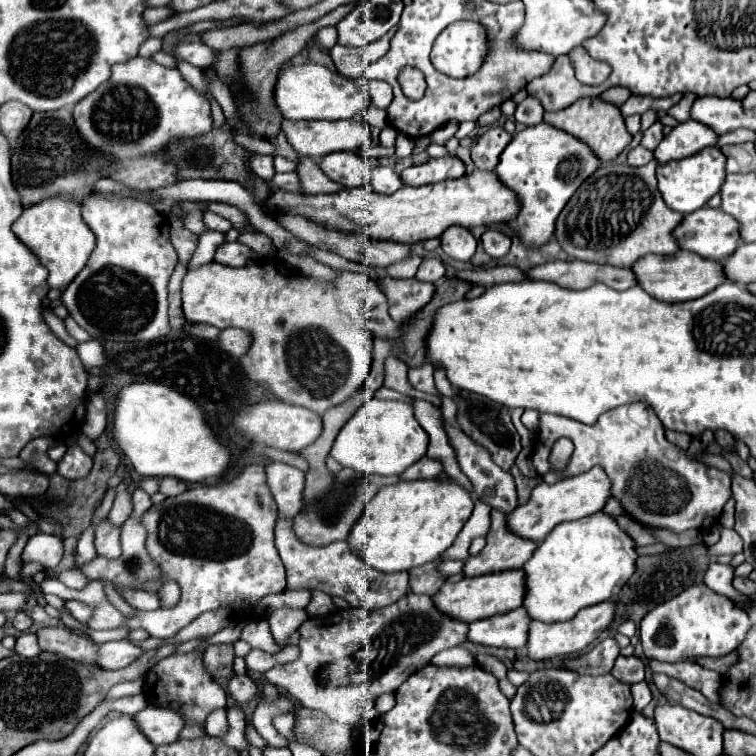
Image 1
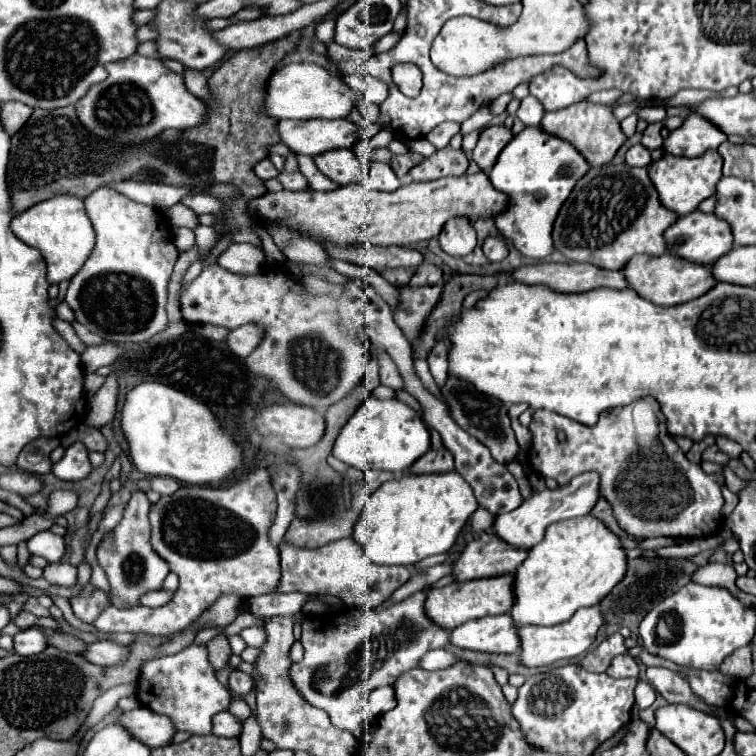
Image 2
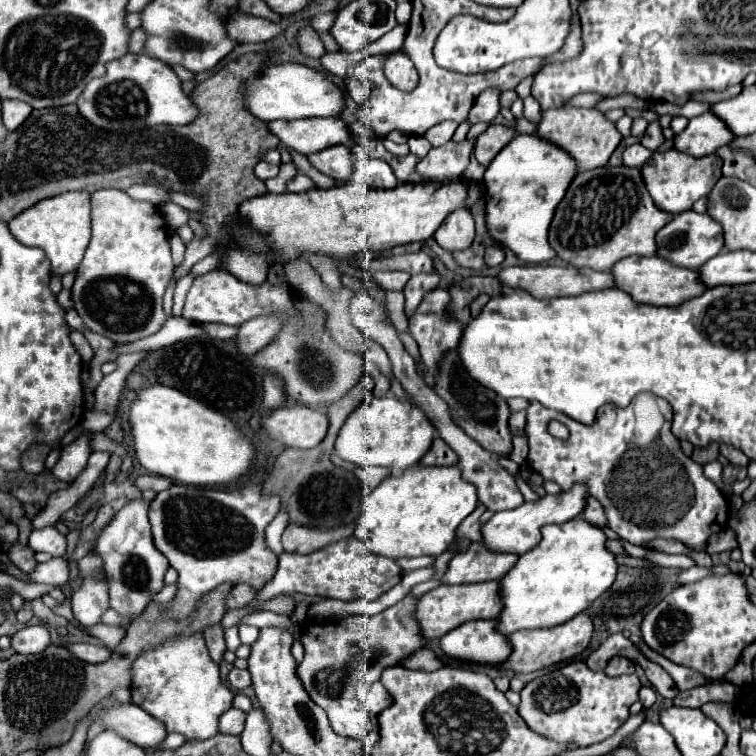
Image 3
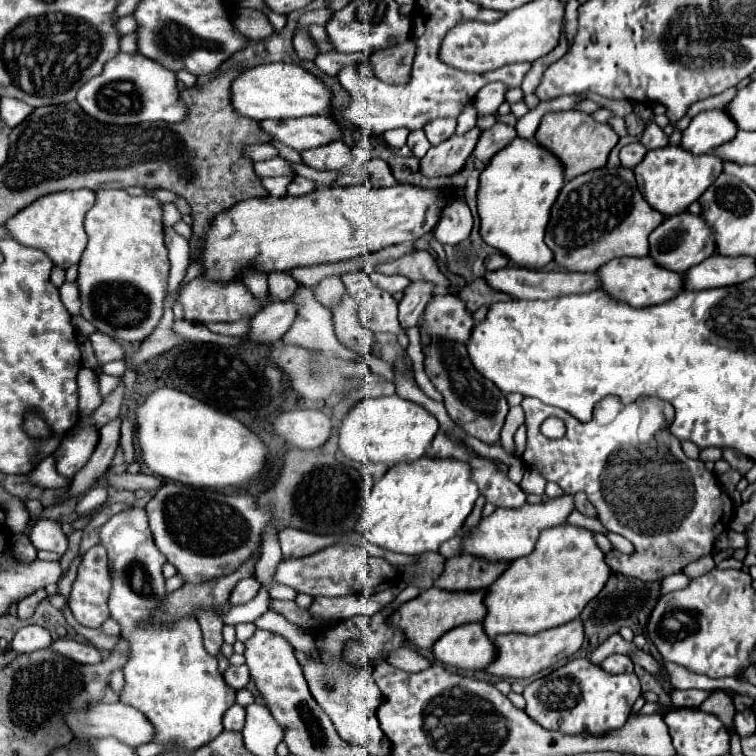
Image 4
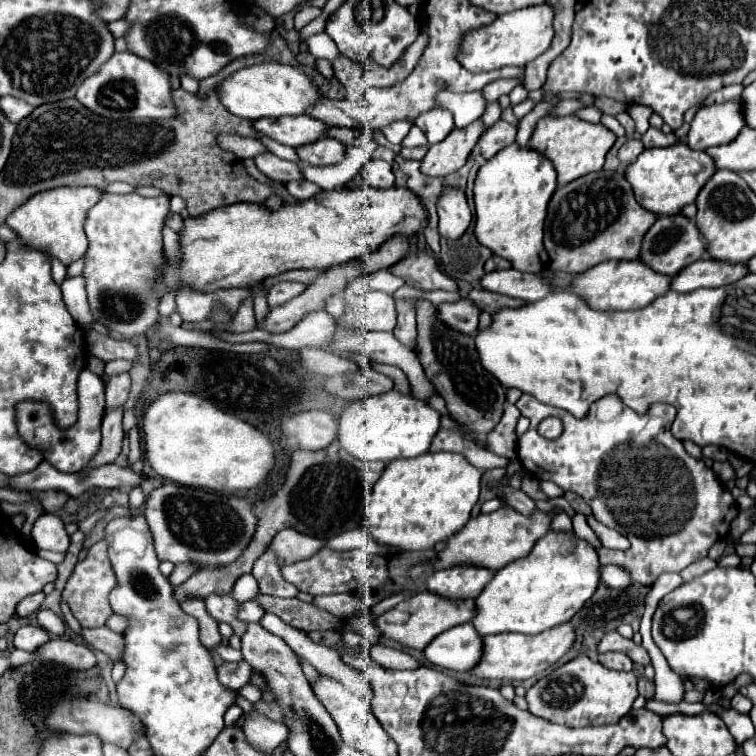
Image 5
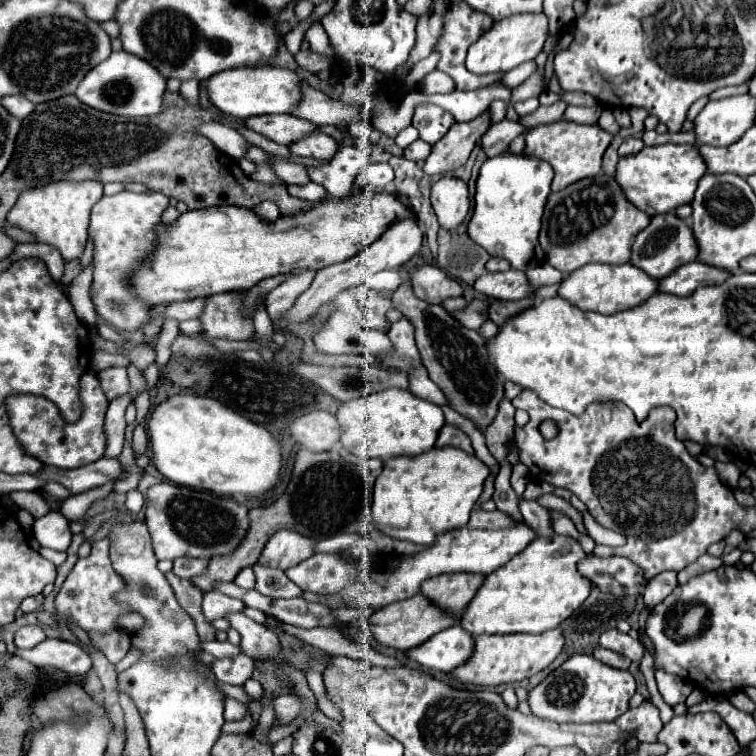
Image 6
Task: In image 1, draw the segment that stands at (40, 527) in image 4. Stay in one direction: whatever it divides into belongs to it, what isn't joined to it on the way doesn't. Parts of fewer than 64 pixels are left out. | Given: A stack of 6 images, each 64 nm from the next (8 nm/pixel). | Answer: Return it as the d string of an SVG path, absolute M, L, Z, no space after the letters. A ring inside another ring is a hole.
M38 532L30 536L24 552L22 552L22 564L38 562L44 572L50 572L58 566L62 558L62 538L54 534Z

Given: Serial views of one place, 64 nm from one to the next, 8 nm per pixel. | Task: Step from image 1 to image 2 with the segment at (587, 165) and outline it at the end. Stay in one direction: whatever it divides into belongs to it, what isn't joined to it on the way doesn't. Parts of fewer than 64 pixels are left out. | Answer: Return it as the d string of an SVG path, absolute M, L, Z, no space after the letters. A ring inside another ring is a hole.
M540 126L524 128L500 152L498 162L490 170L490 180L496 190L510 196L508 210L496 216L496 226L500 234L510 240L524 256L532 260L544 260L554 250L550 234L556 214L576 182L588 170L588 160L570 142L544 132Z

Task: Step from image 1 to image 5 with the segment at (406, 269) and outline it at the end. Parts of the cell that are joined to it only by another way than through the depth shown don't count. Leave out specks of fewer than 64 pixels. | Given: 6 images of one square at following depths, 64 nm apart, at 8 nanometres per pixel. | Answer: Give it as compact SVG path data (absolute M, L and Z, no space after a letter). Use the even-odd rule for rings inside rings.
M382 270L382 272L372 274L372 276L370 276L370 280L372 280L372 286L374 286L374 288L384 290L384 292L388 292L388 294L396 292L396 290L404 284L404 278L394 276L394 274L390 274L388 270Z

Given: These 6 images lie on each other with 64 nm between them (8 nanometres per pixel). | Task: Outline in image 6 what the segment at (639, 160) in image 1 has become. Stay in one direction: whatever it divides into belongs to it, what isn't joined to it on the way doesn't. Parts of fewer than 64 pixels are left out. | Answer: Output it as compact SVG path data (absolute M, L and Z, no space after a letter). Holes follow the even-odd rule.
M626 138L622 144L620 144L620 148L618 148L618 154L620 154L620 158L624 158L624 156L632 156L632 154L636 154L636 152L640 152L644 148L644 142L640 140L640 138Z

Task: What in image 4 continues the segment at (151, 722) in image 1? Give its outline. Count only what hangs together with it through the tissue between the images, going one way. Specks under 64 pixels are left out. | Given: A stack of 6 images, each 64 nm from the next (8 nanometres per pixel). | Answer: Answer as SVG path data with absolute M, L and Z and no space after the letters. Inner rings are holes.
M114 702L114 704L94 704L88 710L80 710L80 712L72 712L66 716L66 724L72 728L74 734L86 736L86 738L104 738L104 736L114 736L120 742L128 744L128 746L142 746L152 742L154 738L154 726L148 724L148 718L144 718L144 714L140 714L140 710L132 708L132 706L124 706L122 702Z

